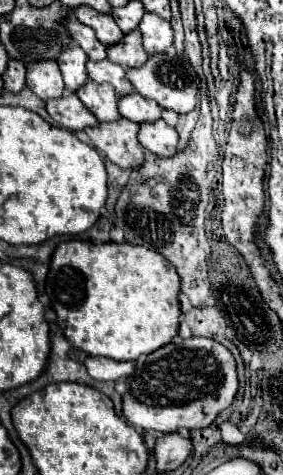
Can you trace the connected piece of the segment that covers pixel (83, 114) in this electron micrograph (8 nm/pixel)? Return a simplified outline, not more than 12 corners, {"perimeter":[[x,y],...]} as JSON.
{"perimeter":[[75,93],[47,101],[57,125],[83,131],[99,125]]}

